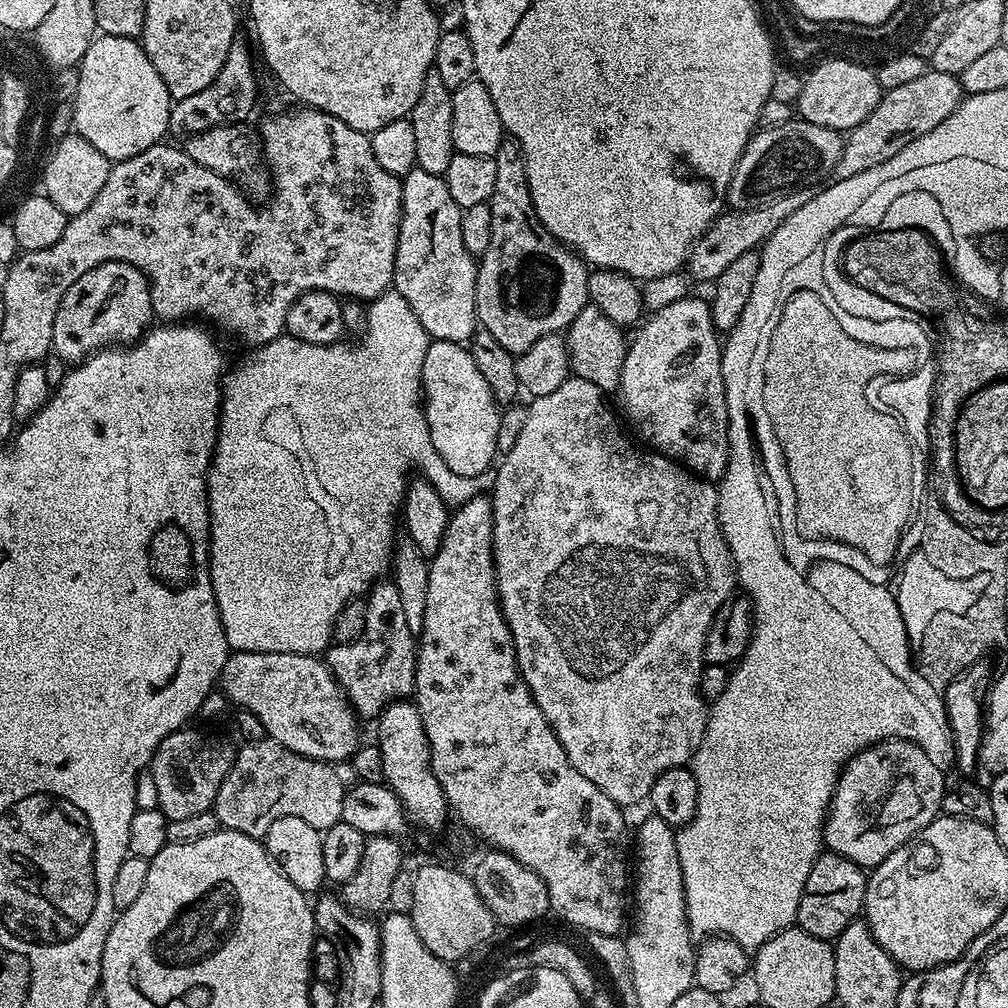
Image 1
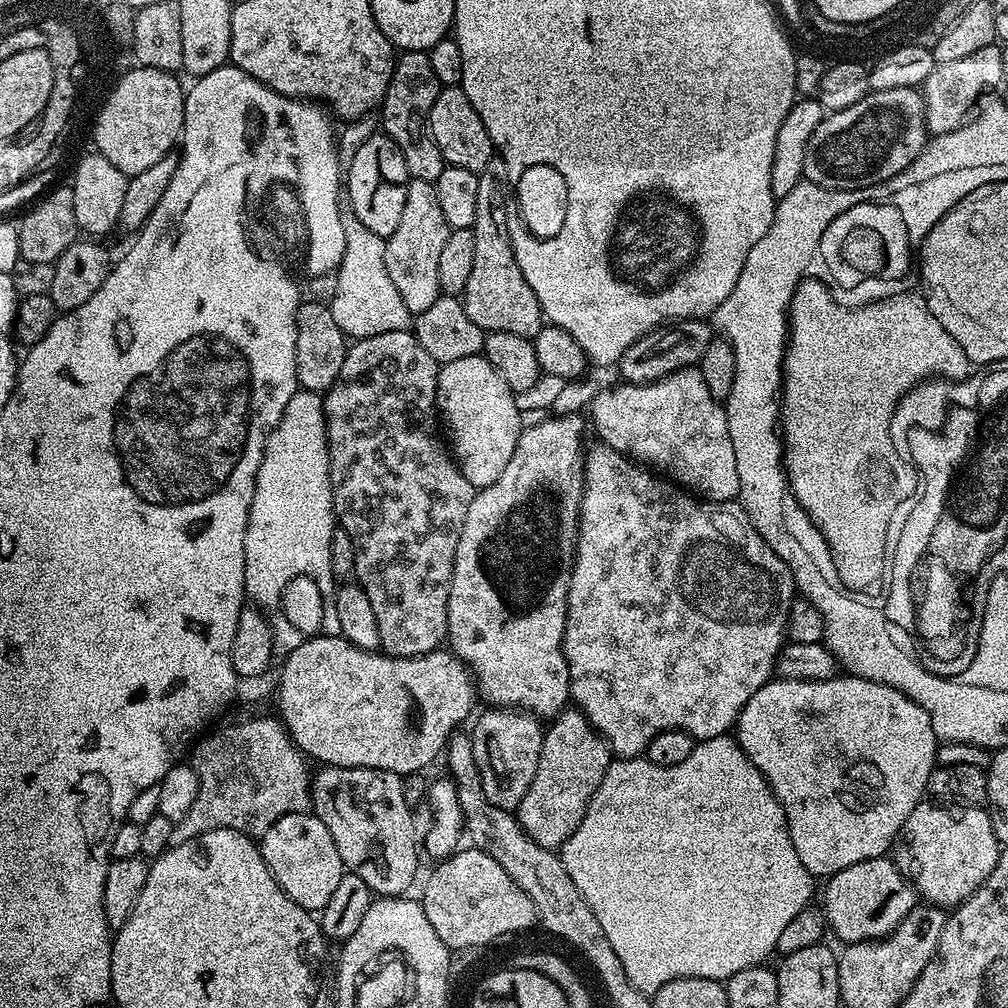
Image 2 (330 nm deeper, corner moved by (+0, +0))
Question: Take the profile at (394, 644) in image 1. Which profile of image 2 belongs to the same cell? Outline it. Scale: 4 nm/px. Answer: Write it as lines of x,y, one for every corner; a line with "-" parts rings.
411,331
387,332
357,339
356,344
347,349
342,362
342,370
334,382
334,386
323,393
324,421
326,422
326,438
328,439
328,473
332,483
332,510
336,513
339,527
350,534
350,542
354,542
355,583
366,590
370,598
370,606
374,606
374,618
378,622
378,638
380,648
389,656
424,656
427,652
437,651
445,643
448,634
448,603
450,602
450,582
454,574
454,558
458,550
458,538
462,534
462,526
466,522
466,510
470,510
470,502
476,497
477,489
457,468
455,459
449,449
432,431
438,424
436,406
436,374
438,365
426,350
417,342

